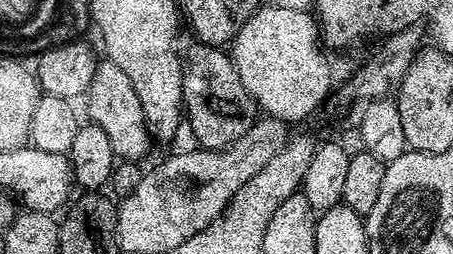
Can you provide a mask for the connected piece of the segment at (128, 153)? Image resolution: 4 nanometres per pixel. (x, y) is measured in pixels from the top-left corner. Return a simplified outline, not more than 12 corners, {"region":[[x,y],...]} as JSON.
{"region":[[99,62],[84,96],[115,156],[142,161],[152,136],[120,65]]}

